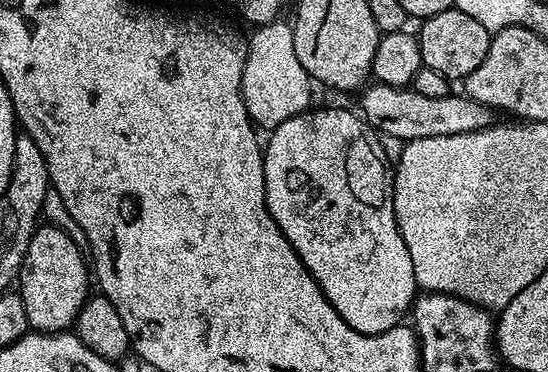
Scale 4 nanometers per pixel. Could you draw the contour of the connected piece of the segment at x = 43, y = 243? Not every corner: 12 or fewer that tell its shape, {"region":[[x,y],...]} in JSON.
{"region":[[39,224],[16,285],[31,330],[69,330],[92,289],[83,246]]}

